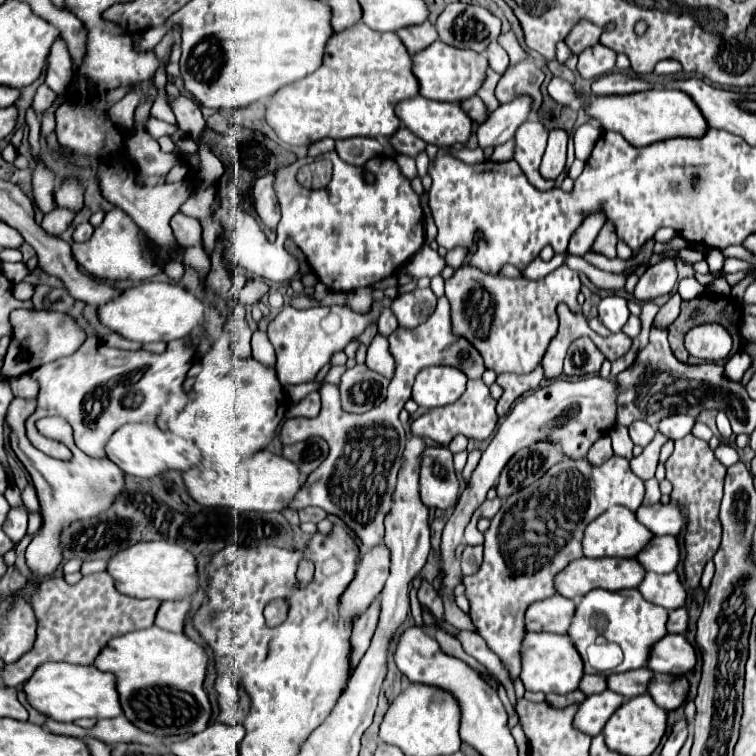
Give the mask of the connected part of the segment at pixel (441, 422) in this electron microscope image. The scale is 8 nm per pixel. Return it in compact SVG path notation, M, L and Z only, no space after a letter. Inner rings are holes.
M469 380L467 382L467 390L465 394L449 404L449 406L441 406L435 410L429 410L427 414L415 418L411 422L411 434L413 436L425 436L431 438L433 442L439 442L443 446L447 446L451 442L451 438L455 434L465 434L467 438L477 438L477 440L485 440L491 436L495 424L497 424L497 412L495 412L495 400L489 396L489 388L485 386L483 380Z

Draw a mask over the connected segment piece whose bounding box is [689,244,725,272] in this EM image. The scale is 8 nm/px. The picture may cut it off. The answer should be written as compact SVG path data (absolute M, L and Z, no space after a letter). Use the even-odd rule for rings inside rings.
M689 244L689 248L695 248L695 250L703 250L705 252L705 256L707 256L707 264L709 264L709 268L713 270L713 272L717 272L717 270L721 270L723 268L723 260L725 260L725 256L719 252L719 250L711 250L711 248L705 248L705 246L697 246L697 244Z

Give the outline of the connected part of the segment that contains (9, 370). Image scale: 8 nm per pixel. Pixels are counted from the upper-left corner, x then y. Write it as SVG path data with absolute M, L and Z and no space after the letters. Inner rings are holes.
M15 310L11 312L13 338L5 354L5 362L1 374L5 380L13 380L21 374L29 374L35 368L55 362L57 358L71 356L79 350L79 346L87 340L87 332L79 326L79 322L57 310Z

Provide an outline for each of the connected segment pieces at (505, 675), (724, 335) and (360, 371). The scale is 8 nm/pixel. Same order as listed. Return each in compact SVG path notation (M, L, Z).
M459 632L459 636L457 636L459 640L461 640L461 644L463 644L463 650L469 654L469 656L473 656L479 664L483 664L501 684L503 684L503 688L507 690L507 695L513 706L516 704L516 695L514 691L513 682L509 680L509 672L507 672L507 668L505 666L501 666L503 662L497 658L497 656L493 656L493 652L489 652L489 648L487 648L487 644L485 644L485 640L479 636L479 634L473 634L473 632Z
M701 324L687 332L685 348L691 356L705 362L717 362L729 356L733 338L721 324Z
M365 364L349 368L341 382L341 404L347 412L367 412L373 406L379 406L387 396L389 378L369 370Z

